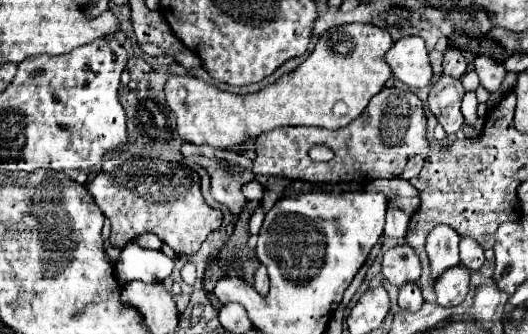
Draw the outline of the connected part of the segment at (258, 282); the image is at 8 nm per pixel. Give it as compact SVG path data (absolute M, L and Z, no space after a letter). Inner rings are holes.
M259 265L259 269L255 271L255 283L253 285L255 285L257 293L261 293L261 295L269 293L269 277L267 277L265 265Z

